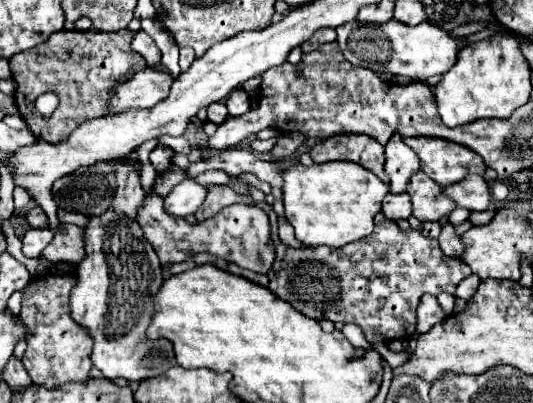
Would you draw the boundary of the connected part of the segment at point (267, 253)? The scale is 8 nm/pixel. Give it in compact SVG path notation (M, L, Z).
M152 186L144 198L144 206L138 210L138 224L142 226L144 238L152 244L162 266L184 262L200 252L208 252L216 258L224 258L238 264L240 268L260 274L266 274L274 262L274 244L270 240L268 216L252 204L232 204L204 222L186 224L184 218L164 212L162 198L156 196Z

